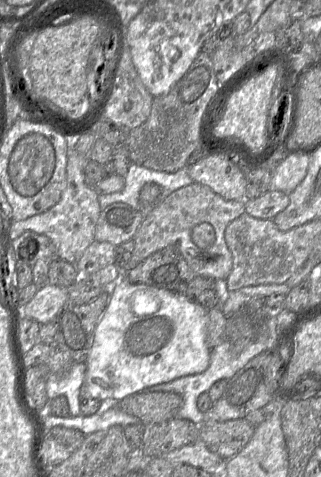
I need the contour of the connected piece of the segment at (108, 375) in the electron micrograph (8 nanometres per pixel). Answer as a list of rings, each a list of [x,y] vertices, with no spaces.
[[[119,269],[85,361],[84,388],[99,401],[121,400],[147,387],[204,372],[210,364],[207,326],[205,307],[164,289],[132,284]]]

